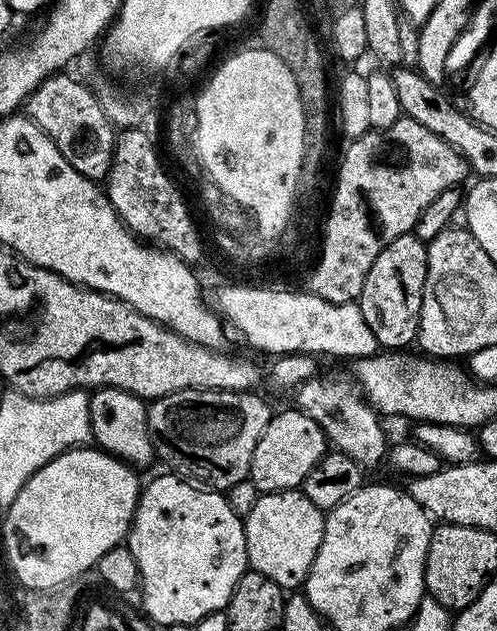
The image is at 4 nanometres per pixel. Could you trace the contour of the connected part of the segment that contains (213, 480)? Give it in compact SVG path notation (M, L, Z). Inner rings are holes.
M184 390L152 399L147 424L156 457L186 480L217 492L229 491L249 477L255 444L271 417L271 409L259 395L247 390Z

